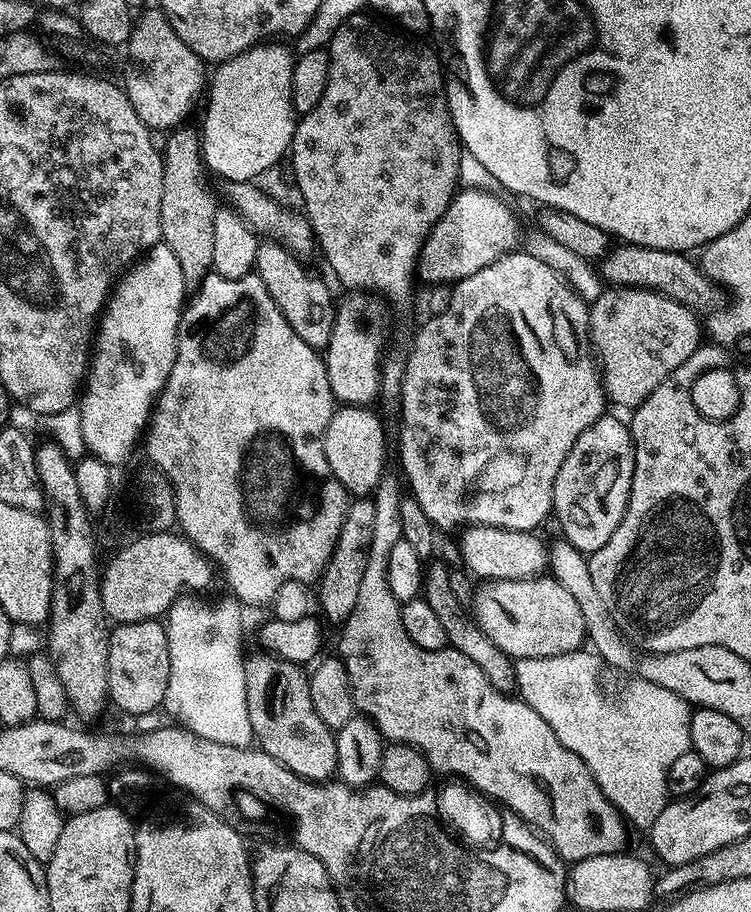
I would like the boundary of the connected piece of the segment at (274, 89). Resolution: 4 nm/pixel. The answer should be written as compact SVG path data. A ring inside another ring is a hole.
M261 42L242 54L223 61L216 73L211 73L210 87L206 92L208 113L202 127L202 155L209 173L221 176L221 181L255 181L273 171L280 159L289 155L292 135L296 133L298 113L292 105L290 78L292 77L293 53L283 48L280 42Z

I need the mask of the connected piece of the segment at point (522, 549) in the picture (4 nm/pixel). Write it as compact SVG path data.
M473 524L465 527L460 534L460 556L465 564L463 567L473 577L481 576L481 581L530 580L533 576L541 575L548 567L549 551L544 550L544 544L536 537L535 531L515 532L509 528Z

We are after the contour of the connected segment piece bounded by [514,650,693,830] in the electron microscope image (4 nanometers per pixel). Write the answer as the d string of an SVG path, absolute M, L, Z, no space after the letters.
M581 650L570 654L558 654L546 658L526 658L515 661L515 687L520 687L519 699L525 700L539 716L554 730L558 742L566 750L574 750L582 762L594 774L602 794L620 811L625 821L634 828L651 829L652 823L662 814L668 805L668 771L675 760L682 758L692 747L690 722L693 709L678 694L662 690L647 682L635 682L624 692L621 704L611 704L600 694L600 684L596 681L596 664L598 660L591 651Z

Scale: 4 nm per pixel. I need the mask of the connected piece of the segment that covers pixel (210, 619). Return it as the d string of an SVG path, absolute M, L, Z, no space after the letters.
M184 594L177 598L168 608L164 616L164 629L166 630L166 644L169 653L169 681L164 695L163 711L167 711L181 727L188 728L192 733L199 737L207 738L214 742L220 742L222 745L238 746L239 748L249 747L254 740L253 728L248 718L247 690L246 690L246 651L244 652L242 644L244 642L244 611L243 605L235 597L226 596L216 602L206 602L196 598L194 594Z

